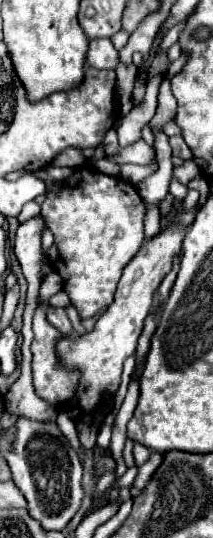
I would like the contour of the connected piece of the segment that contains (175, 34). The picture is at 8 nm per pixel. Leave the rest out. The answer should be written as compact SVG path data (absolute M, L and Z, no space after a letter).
M184 22L178 23L169 32L167 32L160 47L158 48L158 52L160 52L160 50L168 50L175 42L177 42L180 36L180 32L182 32L184 26Z

